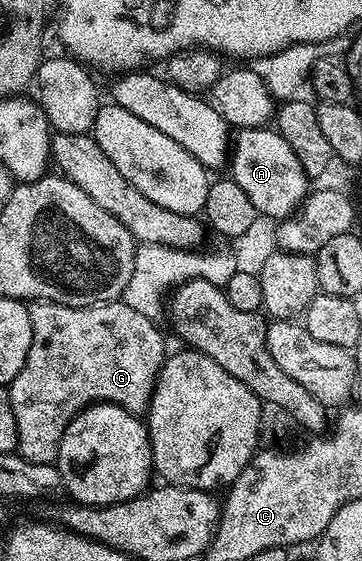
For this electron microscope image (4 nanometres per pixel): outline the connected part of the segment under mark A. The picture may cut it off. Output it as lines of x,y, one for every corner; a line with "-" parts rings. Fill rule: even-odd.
276,127
238,128
231,140
231,159
227,164
237,185
251,198
251,206
262,217
280,222
297,212
311,192
311,177
299,166
295,150
277,133

